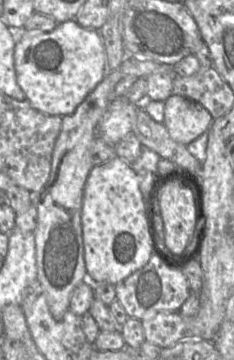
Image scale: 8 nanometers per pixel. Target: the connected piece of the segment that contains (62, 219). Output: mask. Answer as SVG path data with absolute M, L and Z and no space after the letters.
M128 54L117 69L104 76L72 114L61 116L62 126L53 150L49 178L41 191L32 193L37 208L37 227L34 231L37 279L46 292L49 310L56 320L61 320L69 310L72 292L87 276L81 224L82 201L85 182L93 167L90 158L92 142L97 136L99 121L109 104L109 95L115 85L126 76L147 77L157 72L168 72L173 79L175 74L172 71L173 65L139 60Z

